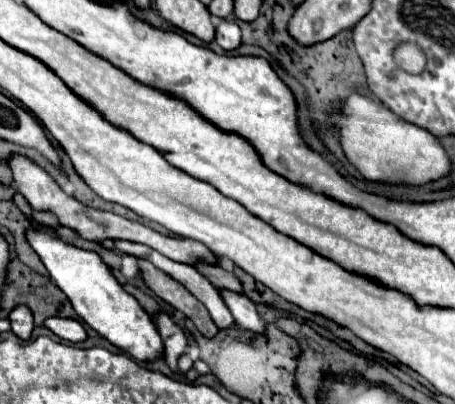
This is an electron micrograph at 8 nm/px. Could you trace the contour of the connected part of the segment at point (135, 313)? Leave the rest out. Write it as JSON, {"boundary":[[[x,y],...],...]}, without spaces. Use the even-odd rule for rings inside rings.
{"boundary":[[[39,226],[27,230],[27,240],[31,248],[39,254],[51,280],[67,294],[75,312],[103,338],[111,344],[127,350],[135,360],[155,360],[163,356],[163,342],[157,334],[151,318],[139,306],[139,302],[123,290],[123,286],[113,276],[111,268],[101,260],[97,252],[81,250],[73,244],[63,242],[53,228]]]}

